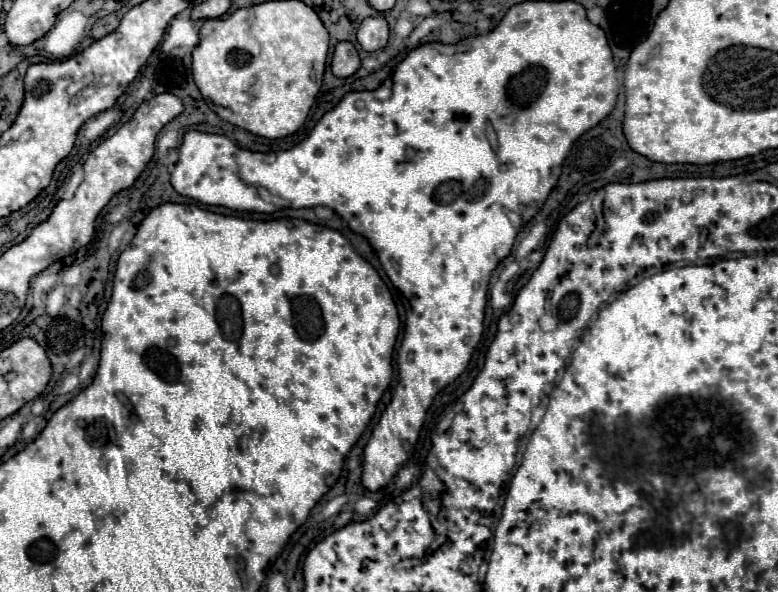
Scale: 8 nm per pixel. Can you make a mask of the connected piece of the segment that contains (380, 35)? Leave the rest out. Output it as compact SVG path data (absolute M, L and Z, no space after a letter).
M368 17L358 27L356 39L364 51L380 51L388 41L388 23L384 17Z

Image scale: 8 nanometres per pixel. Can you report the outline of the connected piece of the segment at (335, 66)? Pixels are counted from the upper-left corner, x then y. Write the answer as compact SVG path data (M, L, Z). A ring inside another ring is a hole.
M344 41L344 43L338 43L336 49L334 49L334 55L332 55L332 73L336 77L350 77L358 71L360 67L360 57L358 57L358 51L352 43Z

